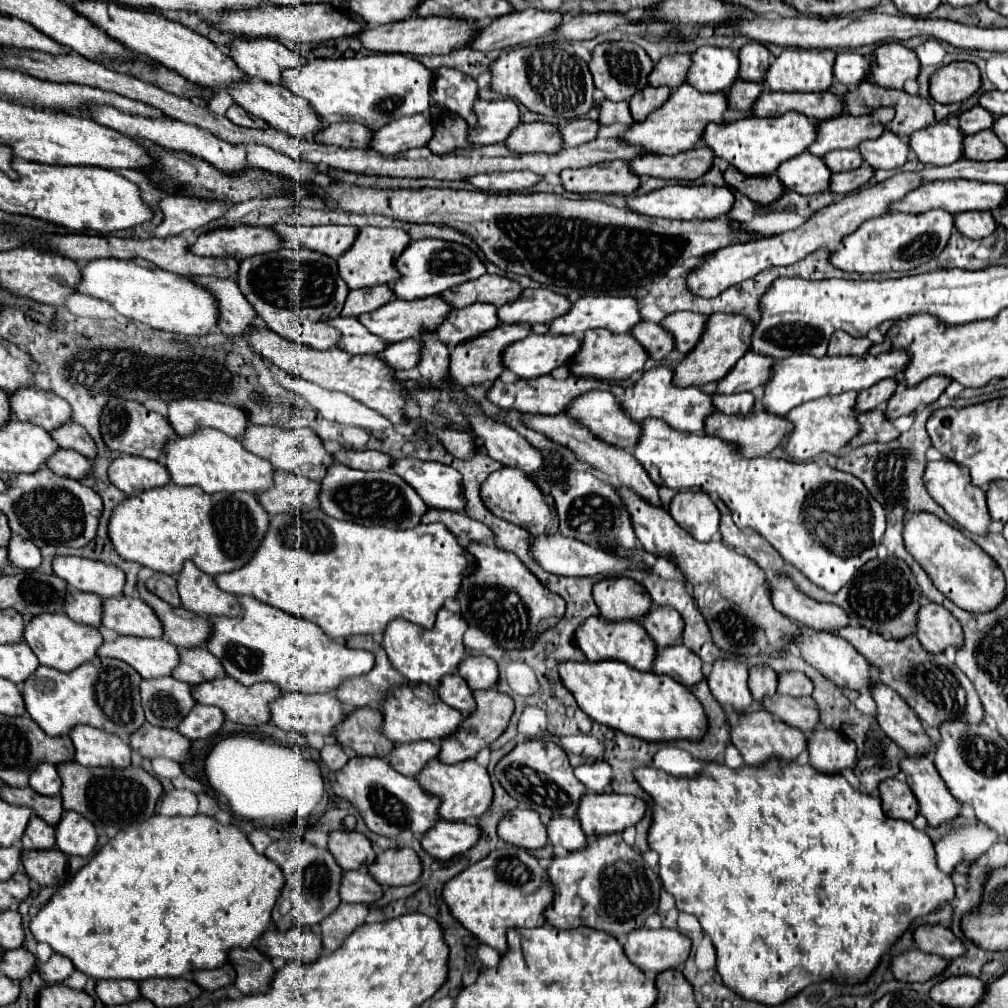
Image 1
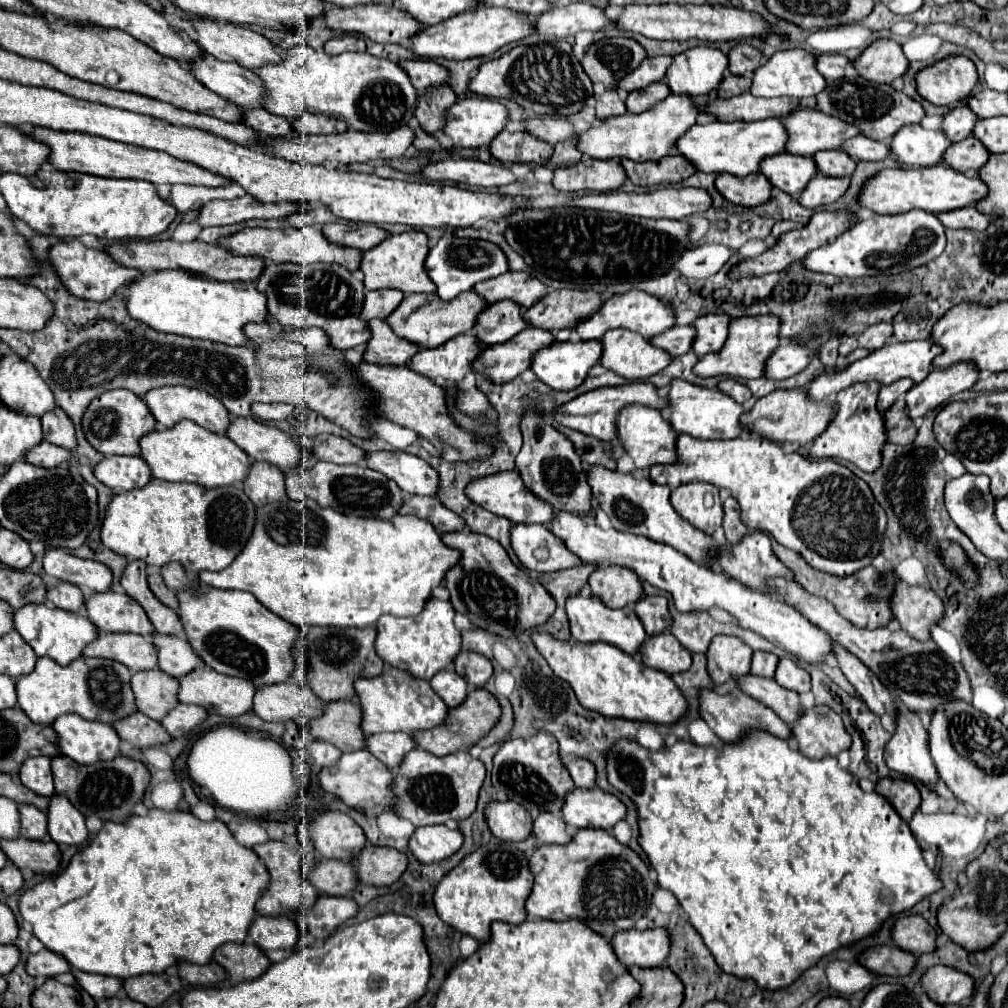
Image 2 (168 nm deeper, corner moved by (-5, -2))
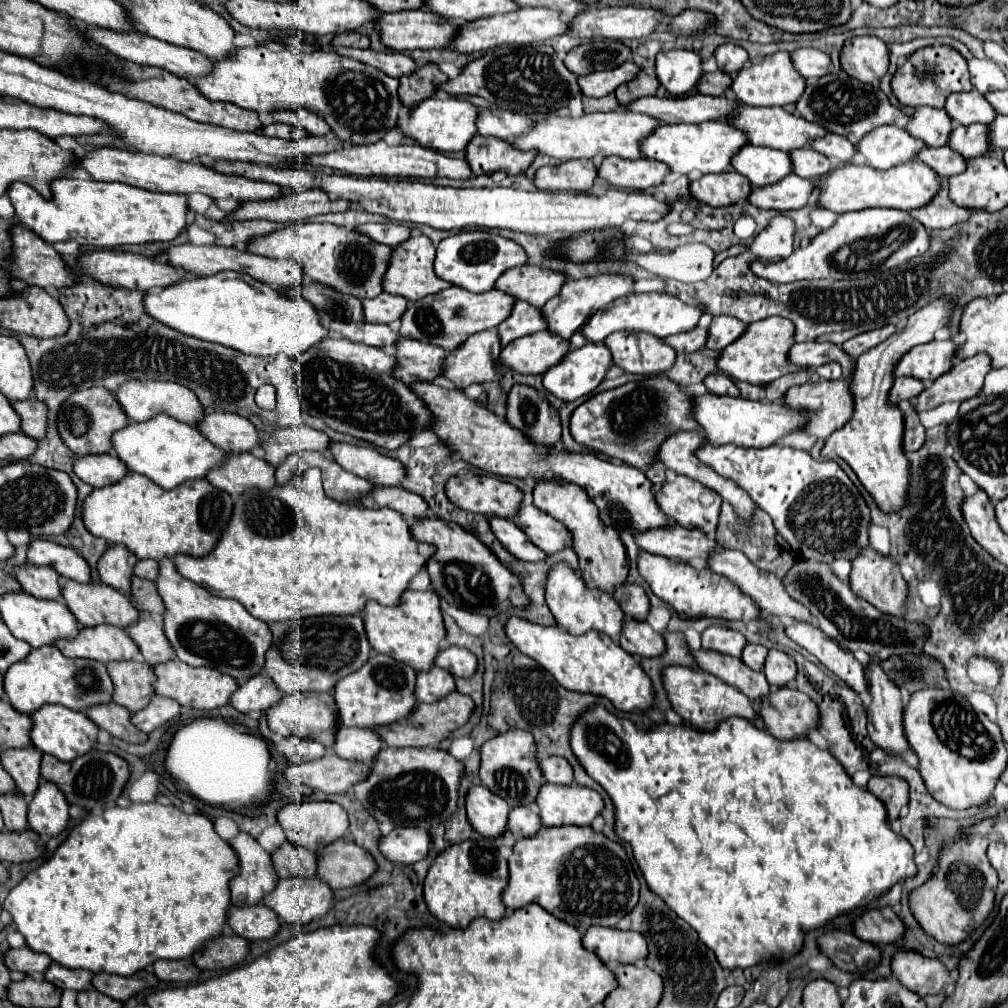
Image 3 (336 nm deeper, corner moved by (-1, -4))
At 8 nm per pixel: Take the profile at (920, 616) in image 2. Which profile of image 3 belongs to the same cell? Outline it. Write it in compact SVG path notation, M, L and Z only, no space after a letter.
M871 546L861 550L861 554L853 560L853 568L851 568L851 590L867 600L869 604L873 604L875 608L879 608L881 612L887 612L889 616L899 616L903 618L907 600L909 600L909 584L903 580L901 572L899 572L899 564L891 562L889 558L879 556Z

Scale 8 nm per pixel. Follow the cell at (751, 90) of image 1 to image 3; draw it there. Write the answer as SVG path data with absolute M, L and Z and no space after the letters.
M713 72L713 74L705 74L701 80L699 80L699 92L701 94L709 94L709 96L721 96L729 90L731 86L731 76L725 74L725 72Z

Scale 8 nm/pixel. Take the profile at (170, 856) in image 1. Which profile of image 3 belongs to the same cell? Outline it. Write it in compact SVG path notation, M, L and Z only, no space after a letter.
M161 802L131 804L129 808L113 806L113 808L105 808L105 812L99 816L89 814L87 820L75 826L69 838L57 848L57 852L7 894L3 908L11 912L13 922L17 924L17 930L25 936L27 946L33 952L49 954L55 962L59 962L65 968L83 968L89 972L111 972L117 976L133 976L135 972L145 970L157 960L191 958L199 948L203 948L203 944L207 944L207 940L223 936L225 926L227 926L227 912L231 908L229 880L233 880L237 874L239 874L239 860L235 856L235 850L223 838L219 838L219 834L213 830L213 822L207 816L185 814L177 806L171 806L171 804L165 806Z

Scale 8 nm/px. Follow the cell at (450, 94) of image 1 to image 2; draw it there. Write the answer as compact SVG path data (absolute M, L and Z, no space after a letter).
M401 60L399 66L407 72L411 84L415 90L423 90L423 86L437 86L447 82L449 84L449 72L429 60Z

